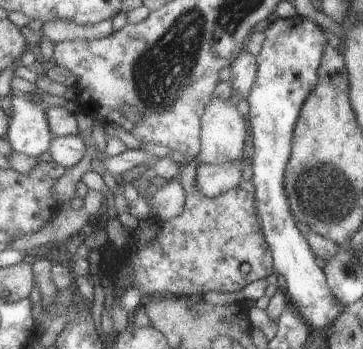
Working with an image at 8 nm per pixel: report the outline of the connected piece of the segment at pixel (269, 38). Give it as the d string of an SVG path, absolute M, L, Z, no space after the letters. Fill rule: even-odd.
M300 16L290 19L277 19L270 22L264 31L264 45L257 56L257 74L252 89L247 94L250 104L248 125L252 131L254 152L249 158L253 174L254 193L259 222L273 259L273 273L281 279L283 289L296 306L303 320L315 330L322 332L341 314L344 309L331 294L327 286L327 277L323 269L316 264L316 256L308 245L307 238L300 232L297 221L292 215L288 196L285 190L285 173L292 153L295 127L308 96L316 89L319 82L318 70L323 60L323 53L328 45L324 29L314 22Z

